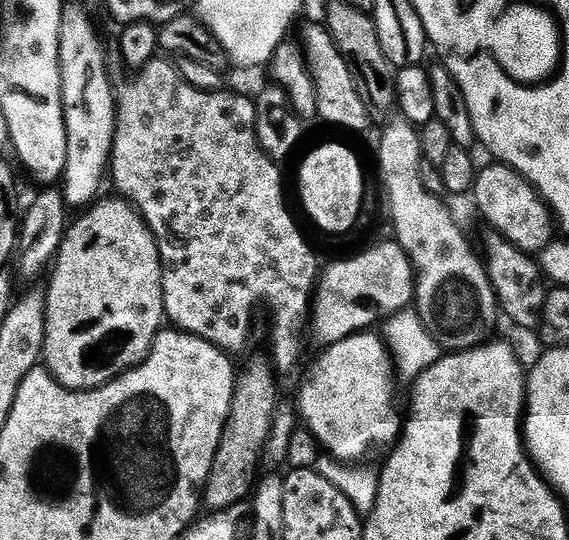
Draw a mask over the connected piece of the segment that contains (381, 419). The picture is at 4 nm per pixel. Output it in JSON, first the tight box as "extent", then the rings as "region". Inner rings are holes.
{"extent":[320,330,403,462],"region":[[[369,330],[360,331],[337,344],[328,345],[320,353],[325,359],[325,440],[320,447],[338,462],[357,460],[373,447],[392,446],[401,435],[403,416],[397,413],[397,404],[393,401],[393,361],[382,337],[372,334]]]}

